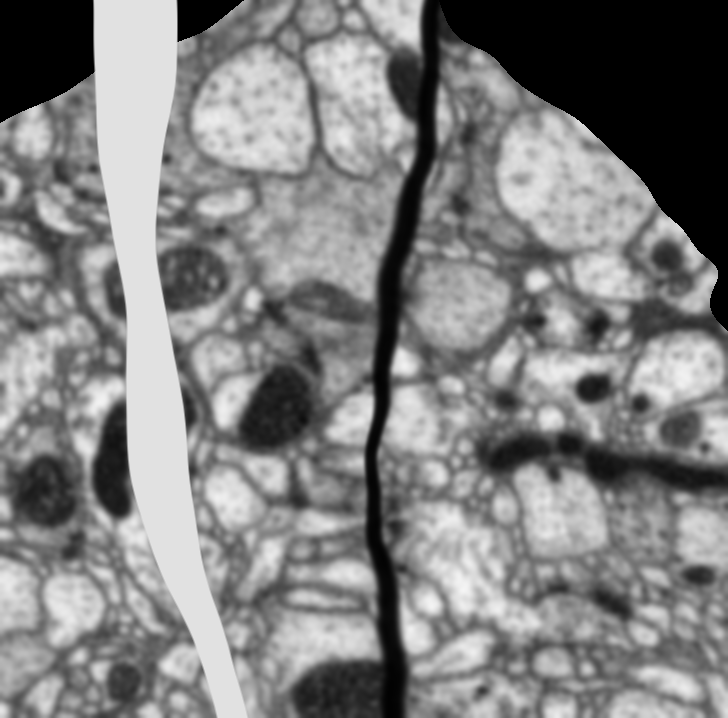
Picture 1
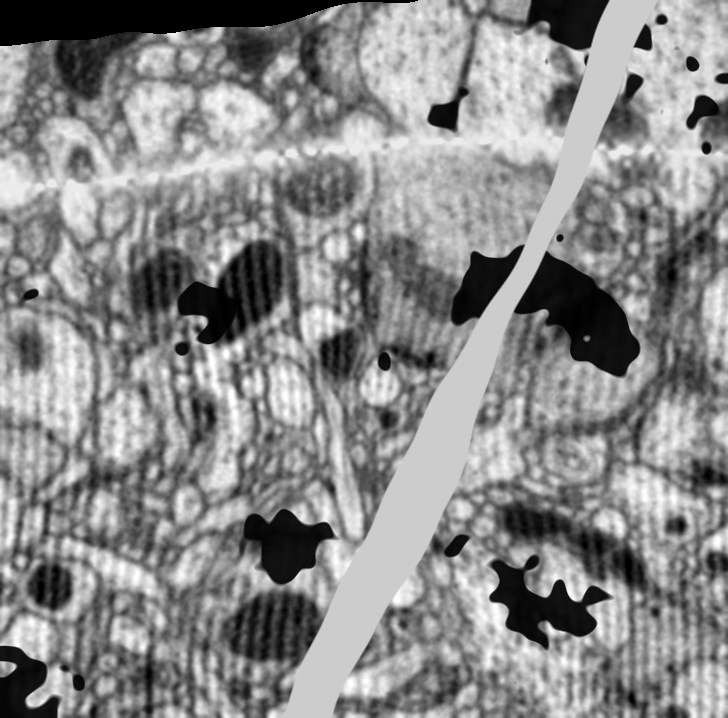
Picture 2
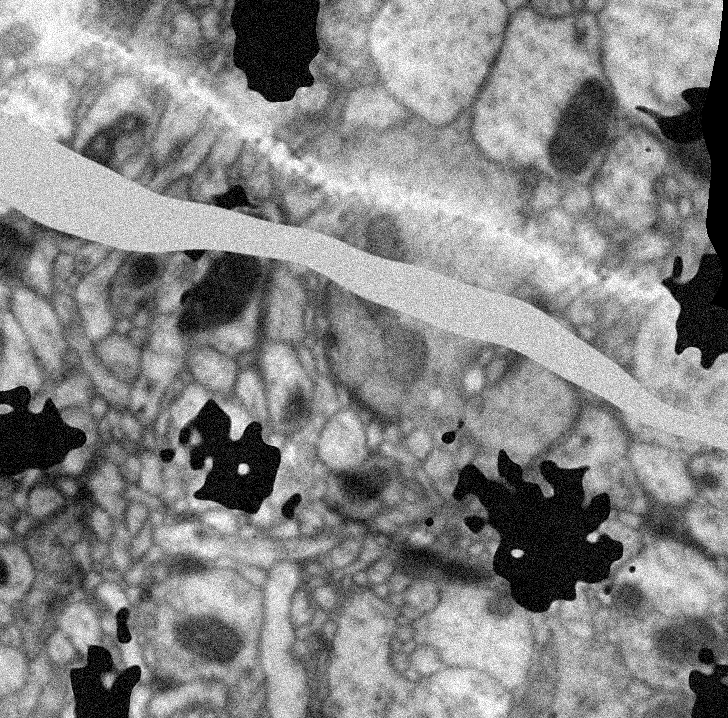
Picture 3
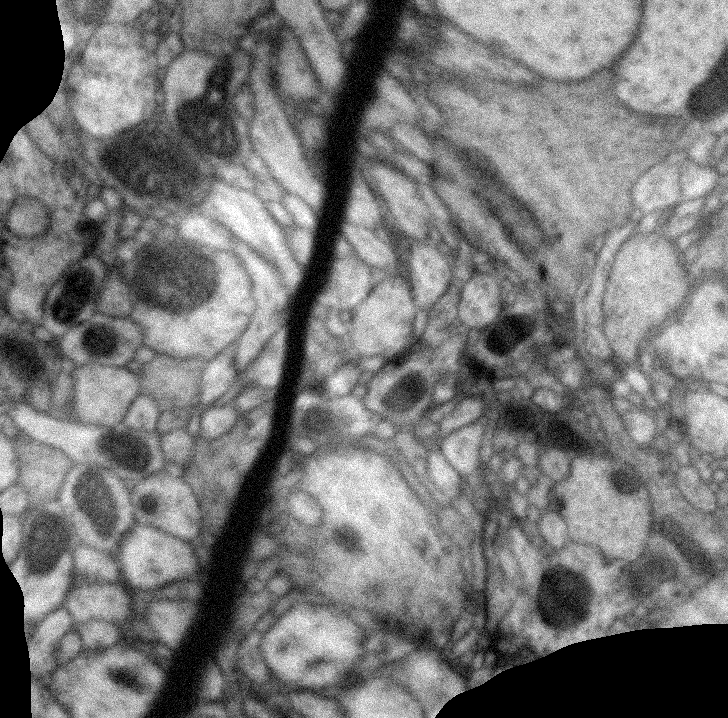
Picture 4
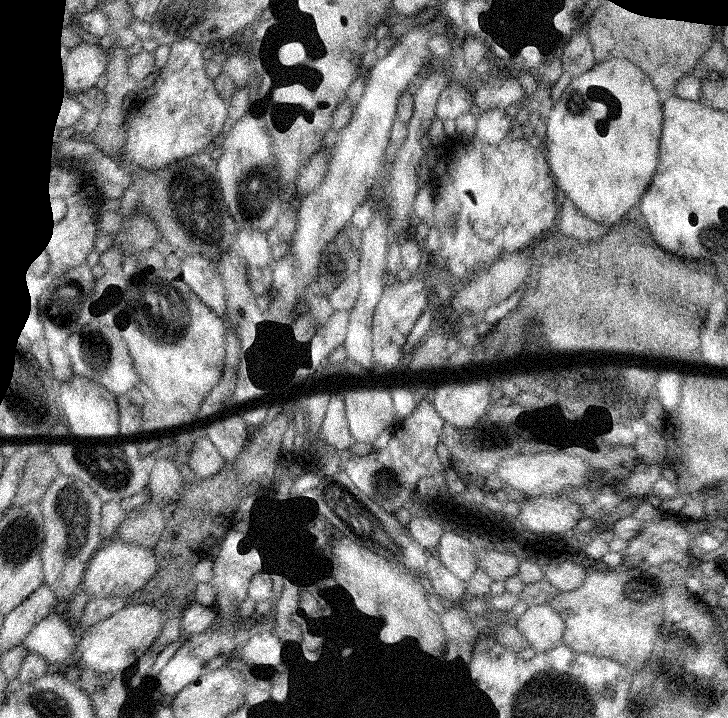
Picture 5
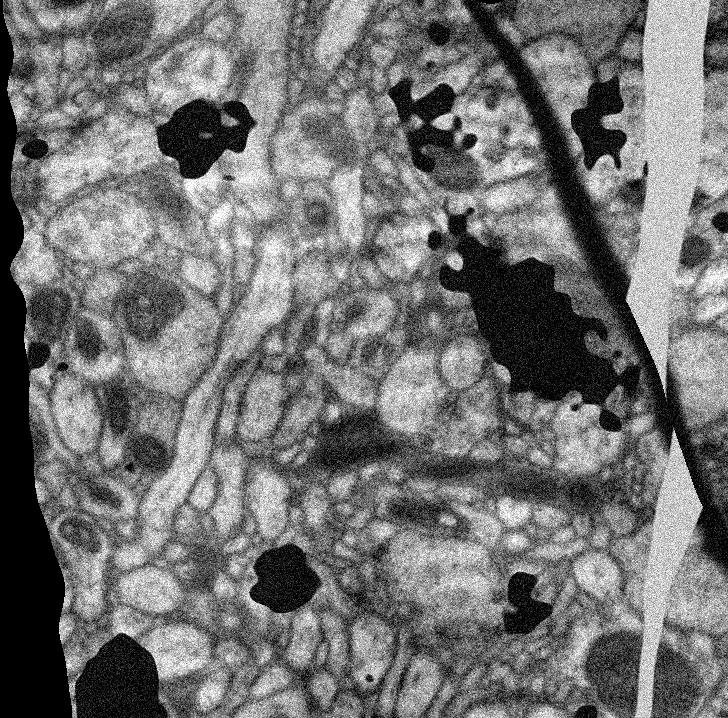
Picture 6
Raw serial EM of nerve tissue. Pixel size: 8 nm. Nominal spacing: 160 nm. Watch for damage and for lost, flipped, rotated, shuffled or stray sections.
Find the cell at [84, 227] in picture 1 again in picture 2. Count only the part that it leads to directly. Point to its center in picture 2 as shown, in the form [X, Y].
[279, 69]

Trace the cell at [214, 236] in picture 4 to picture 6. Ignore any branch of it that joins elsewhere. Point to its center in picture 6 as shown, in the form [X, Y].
[199, 272]

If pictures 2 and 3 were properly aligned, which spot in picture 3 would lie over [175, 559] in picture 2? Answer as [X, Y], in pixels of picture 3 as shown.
[103, 559]

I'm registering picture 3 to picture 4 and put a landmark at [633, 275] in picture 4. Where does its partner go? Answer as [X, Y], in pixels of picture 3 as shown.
[532, 407]

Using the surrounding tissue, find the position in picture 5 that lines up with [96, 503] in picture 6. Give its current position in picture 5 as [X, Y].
[102, 465]

